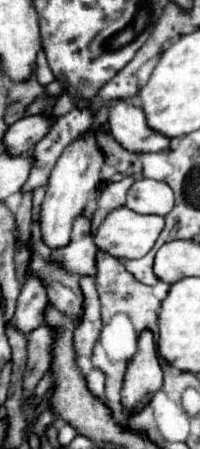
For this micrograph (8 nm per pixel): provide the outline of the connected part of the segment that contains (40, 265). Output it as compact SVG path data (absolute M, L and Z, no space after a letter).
M33 250L33 260L31 260L31 270L29 274L39 274L47 282L47 292L51 304L63 314L73 318L75 324L81 322L83 316L83 292L79 286L79 276L67 274L65 270L57 266L49 266L35 250Z

